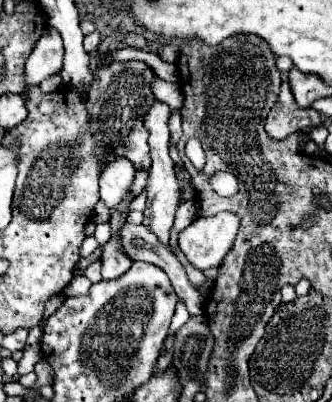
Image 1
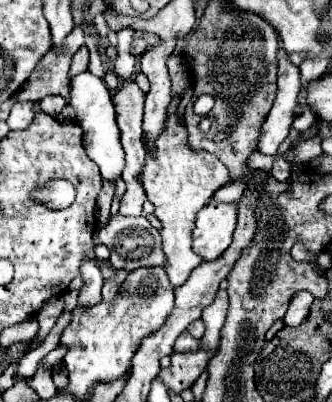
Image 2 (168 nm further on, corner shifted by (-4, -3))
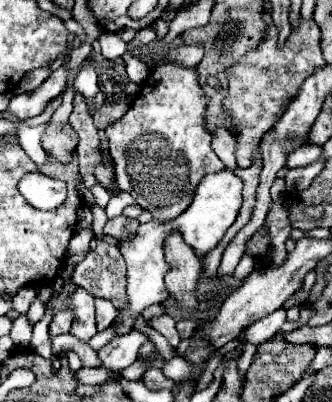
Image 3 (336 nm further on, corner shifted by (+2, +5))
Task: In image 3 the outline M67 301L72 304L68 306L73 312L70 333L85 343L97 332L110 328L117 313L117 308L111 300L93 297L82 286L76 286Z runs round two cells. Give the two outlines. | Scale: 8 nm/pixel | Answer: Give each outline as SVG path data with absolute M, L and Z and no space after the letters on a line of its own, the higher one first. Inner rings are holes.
M76 286L67 301L72 304L68 306L73 312L70 333L86 343L99 332L96 326L95 297L82 286Z
M95 297L95 317L97 330L106 330L111 327L117 313L114 303L104 297Z

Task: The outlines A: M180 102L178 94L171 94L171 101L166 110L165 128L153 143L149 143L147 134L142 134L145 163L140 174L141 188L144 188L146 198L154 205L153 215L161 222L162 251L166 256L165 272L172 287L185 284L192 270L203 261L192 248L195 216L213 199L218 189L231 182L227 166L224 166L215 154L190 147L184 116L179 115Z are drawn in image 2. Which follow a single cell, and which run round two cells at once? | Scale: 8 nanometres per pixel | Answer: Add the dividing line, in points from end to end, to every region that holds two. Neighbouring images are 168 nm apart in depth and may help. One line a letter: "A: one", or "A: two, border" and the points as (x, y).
A: one

